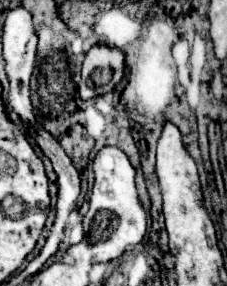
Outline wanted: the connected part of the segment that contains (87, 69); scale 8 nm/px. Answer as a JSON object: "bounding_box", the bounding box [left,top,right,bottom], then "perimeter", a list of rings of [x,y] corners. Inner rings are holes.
{"bounding_box":[78,44,126,100],"perimeter":[[[94,44],[82,64],[82,80],[78,92],[84,100],[106,94],[122,80],[126,68],[126,54],[106,44]]]}

